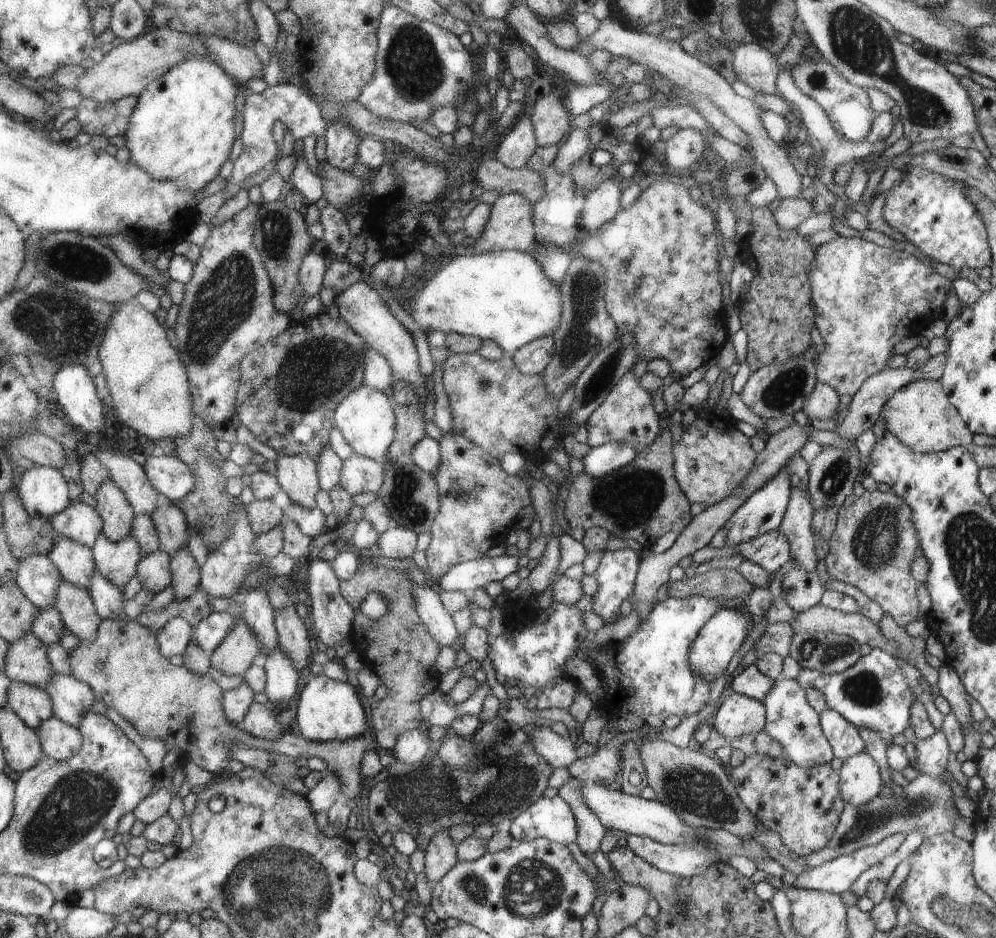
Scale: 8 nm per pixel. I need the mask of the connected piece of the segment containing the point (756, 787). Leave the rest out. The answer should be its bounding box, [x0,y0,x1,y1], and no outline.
[729,753,844,856]

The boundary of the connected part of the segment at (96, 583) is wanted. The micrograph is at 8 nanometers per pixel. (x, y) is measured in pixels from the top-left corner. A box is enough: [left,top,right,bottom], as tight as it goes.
[90,568,124,621]

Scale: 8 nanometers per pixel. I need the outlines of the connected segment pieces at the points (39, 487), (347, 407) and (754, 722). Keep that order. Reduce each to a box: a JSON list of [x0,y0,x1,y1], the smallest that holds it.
[[18,466,71,519],[336,383,395,460],[710,691,766,740]]

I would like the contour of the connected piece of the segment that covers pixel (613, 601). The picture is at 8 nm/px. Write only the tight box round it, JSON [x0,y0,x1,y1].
[592,548,639,627]

